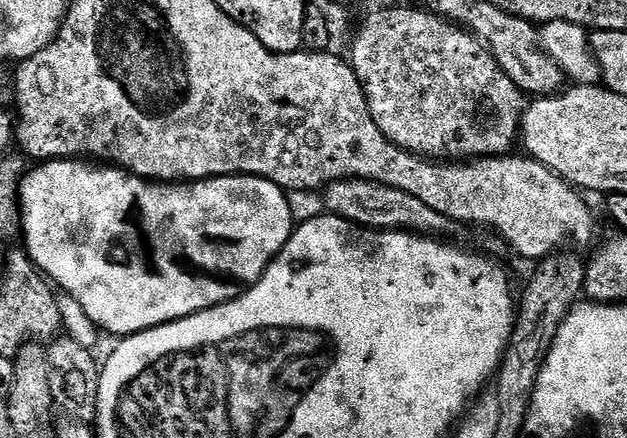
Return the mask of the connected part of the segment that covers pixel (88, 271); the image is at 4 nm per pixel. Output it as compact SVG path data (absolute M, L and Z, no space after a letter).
M48 160L37 170L29 169L25 173L23 182L20 183L20 220L22 223L22 246L26 251L37 270L43 272L57 287L65 294L72 294L74 300L78 300L78 304L82 304L82 308L86 308L86 316L90 316L90 320L94 320L94 324L104 332L109 330L115 336L127 336L129 334L141 334L143 330L150 330L154 326L162 326L165 322L177 322L180 318L188 318L191 314L197 314L203 310L209 310L215 306L220 306L223 302L231 302L233 298L237 298L239 294L255 284L262 275L266 272L266 268L272 261L280 255L281 248L290 240L294 223L290 216L290 204L285 191L279 186L274 185L270 180L265 178L254 178L251 174L230 174L222 178L202 178L199 182L153 182L146 178L138 178L135 174L129 174L128 171L119 168L100 168L104 170L91 170L89 163L84 160Z

